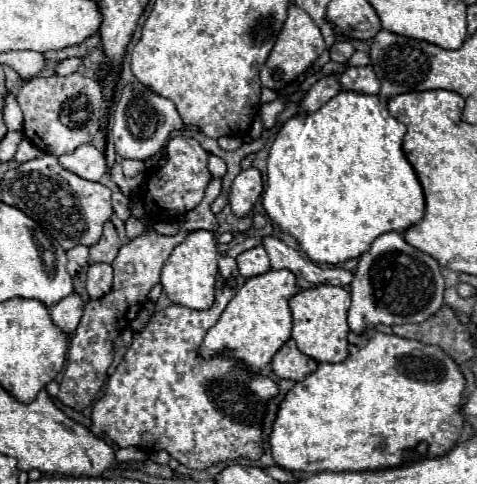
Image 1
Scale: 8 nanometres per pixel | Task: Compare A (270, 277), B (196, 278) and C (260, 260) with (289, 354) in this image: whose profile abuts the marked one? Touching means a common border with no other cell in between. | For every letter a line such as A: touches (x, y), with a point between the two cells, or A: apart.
A: touches (279, 348)
B: apart
C: apart

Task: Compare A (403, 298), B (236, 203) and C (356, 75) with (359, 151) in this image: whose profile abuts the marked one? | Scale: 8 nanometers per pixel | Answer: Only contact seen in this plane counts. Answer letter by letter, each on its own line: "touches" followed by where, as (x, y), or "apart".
A: touches (376, 238)
B: touches (262, 190)
C: touches (359, 92)

